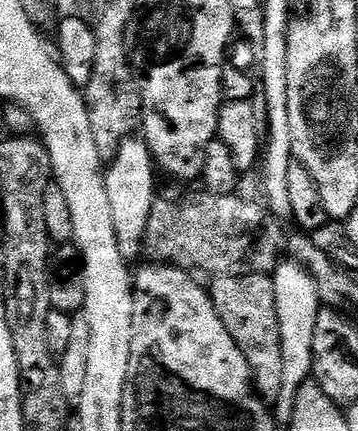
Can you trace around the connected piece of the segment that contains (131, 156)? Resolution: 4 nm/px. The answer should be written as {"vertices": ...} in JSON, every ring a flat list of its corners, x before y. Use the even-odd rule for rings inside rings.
{"vertices":[[140,137,127,139,107,168,104,180,106,193,110,197,110,213,114,213,114,229,120,238,120,249,125,253,131,252,132,239,143,240,148,218,158,198,156,175,158,176,158,171,154,166,152,153]]}

